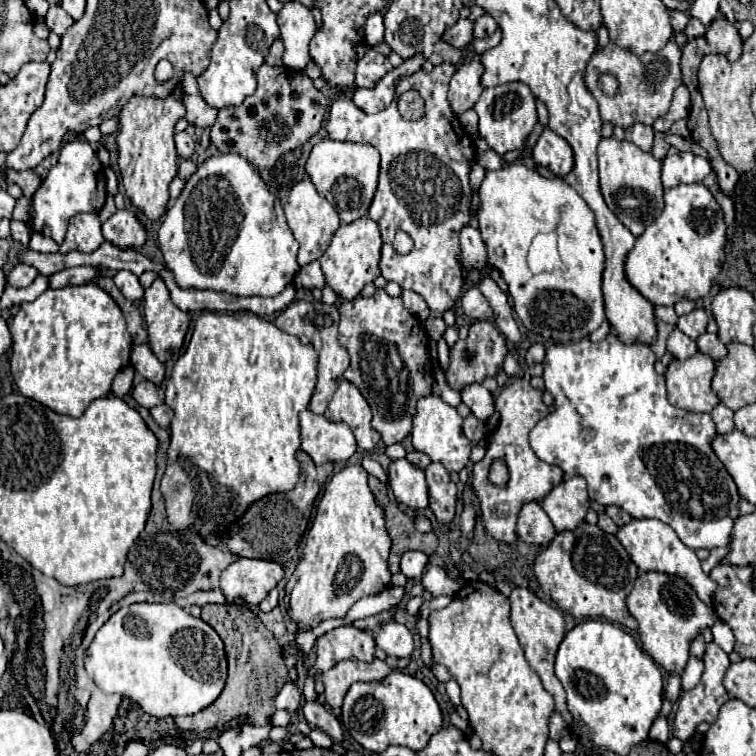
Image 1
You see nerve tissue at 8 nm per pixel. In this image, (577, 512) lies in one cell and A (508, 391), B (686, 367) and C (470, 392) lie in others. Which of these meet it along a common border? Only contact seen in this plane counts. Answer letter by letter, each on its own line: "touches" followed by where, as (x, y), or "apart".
A: touches (551, 488)
B: apart
C: apart

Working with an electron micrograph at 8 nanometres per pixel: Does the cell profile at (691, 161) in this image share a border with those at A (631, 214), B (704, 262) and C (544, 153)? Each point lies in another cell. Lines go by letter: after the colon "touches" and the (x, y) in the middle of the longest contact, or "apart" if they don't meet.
A: touches (659, 175)
B: touches (683, 183)
C: apart

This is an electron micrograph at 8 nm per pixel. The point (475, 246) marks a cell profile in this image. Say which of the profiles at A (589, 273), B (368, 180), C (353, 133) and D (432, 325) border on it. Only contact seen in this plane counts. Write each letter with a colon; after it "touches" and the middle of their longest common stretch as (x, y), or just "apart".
A: touches (483, 243)
B: apart
C: touches (459, 243)
D: apart

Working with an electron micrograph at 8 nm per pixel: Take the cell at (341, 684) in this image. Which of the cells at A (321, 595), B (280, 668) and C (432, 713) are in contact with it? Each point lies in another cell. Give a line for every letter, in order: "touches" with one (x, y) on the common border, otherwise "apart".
A: apart
B: apart
C: touches (363, 680)

